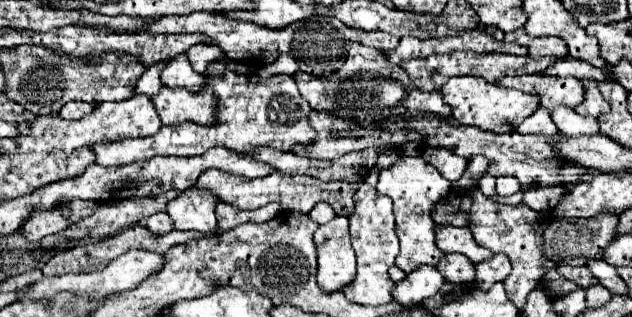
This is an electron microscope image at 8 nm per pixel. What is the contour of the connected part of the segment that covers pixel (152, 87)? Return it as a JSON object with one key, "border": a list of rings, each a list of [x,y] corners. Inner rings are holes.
{"border":[[[170,59],[161,61],[156,67],[150,67],[150,69],[140,77],[140,81],[136,81],[136,93],[154,95],[154,93],[160,89],[160,71],[162,71],[162,67],[165,67],[169,60]]]}

